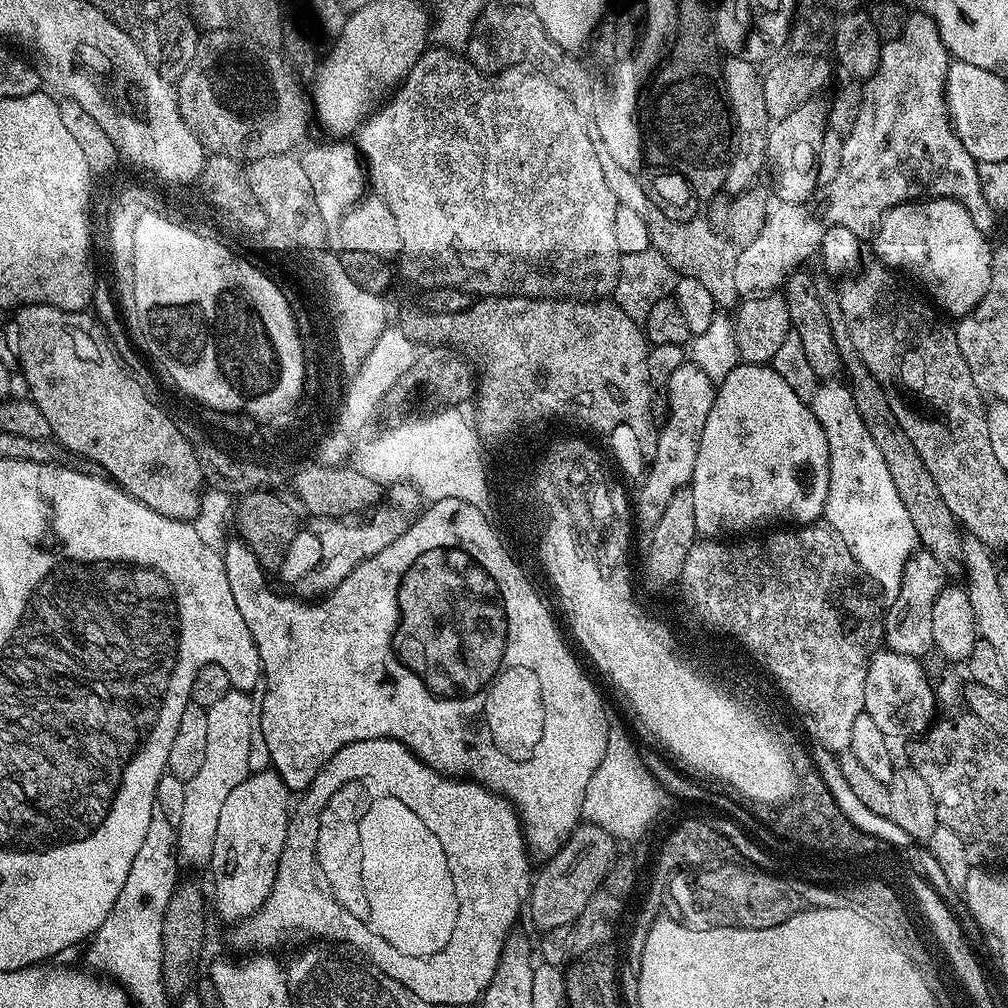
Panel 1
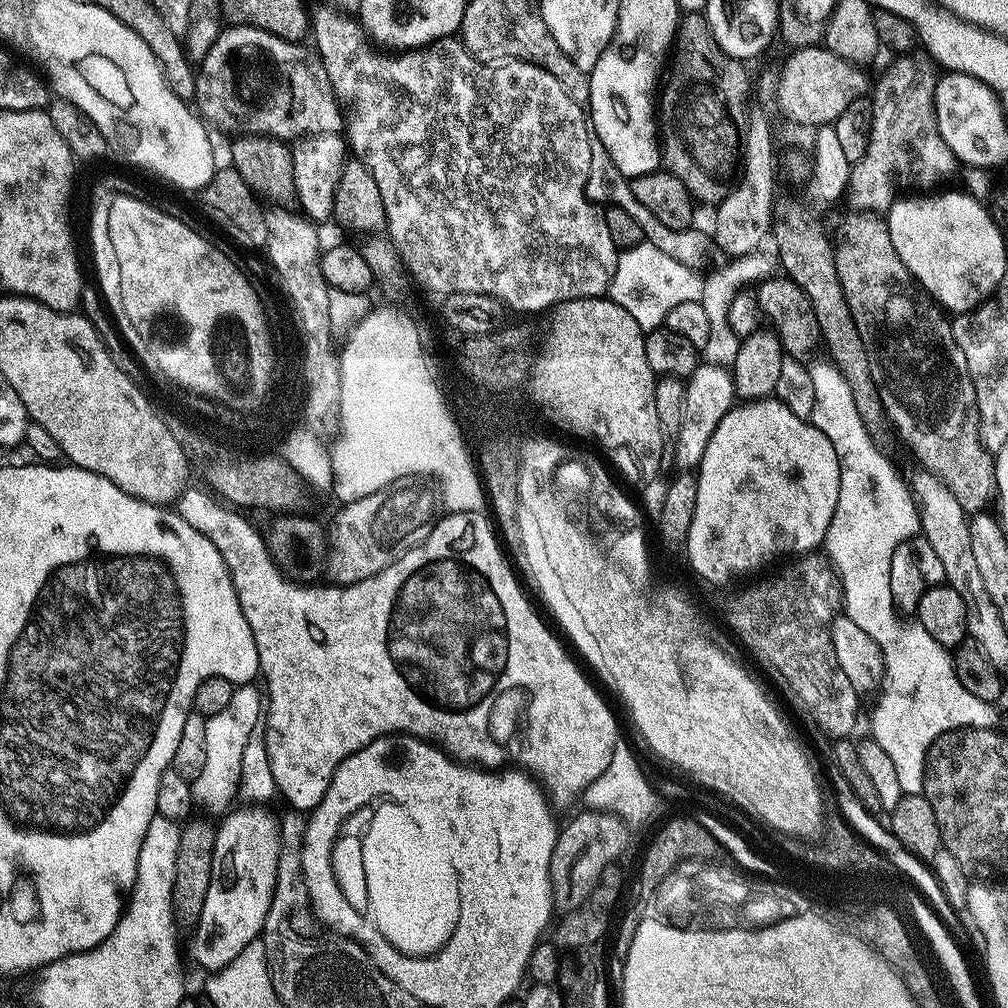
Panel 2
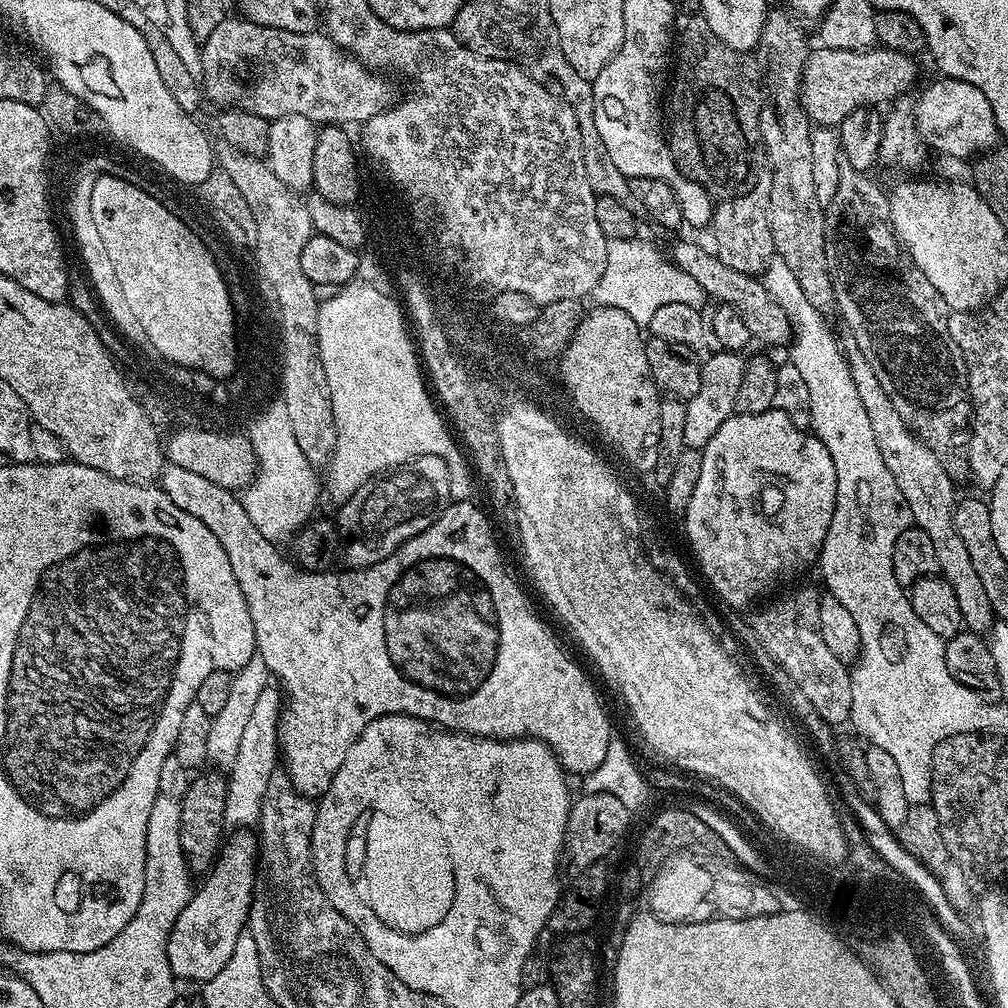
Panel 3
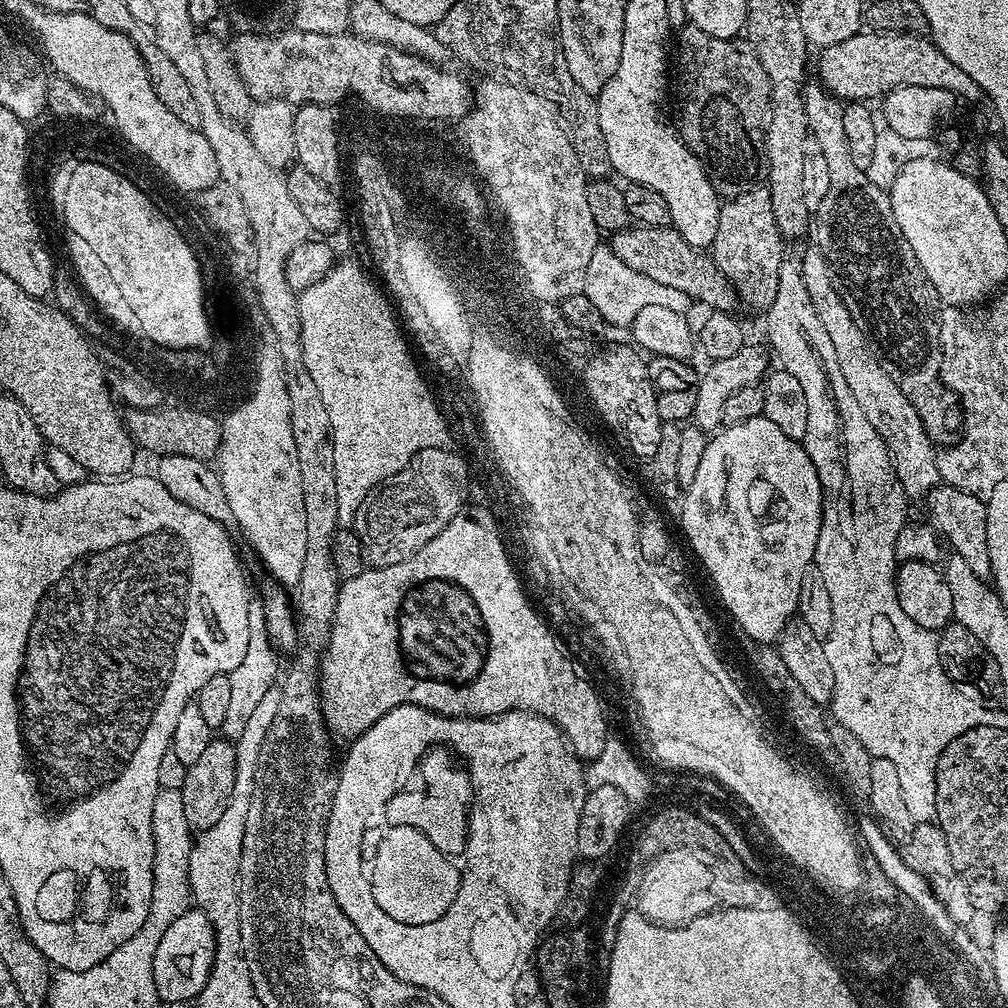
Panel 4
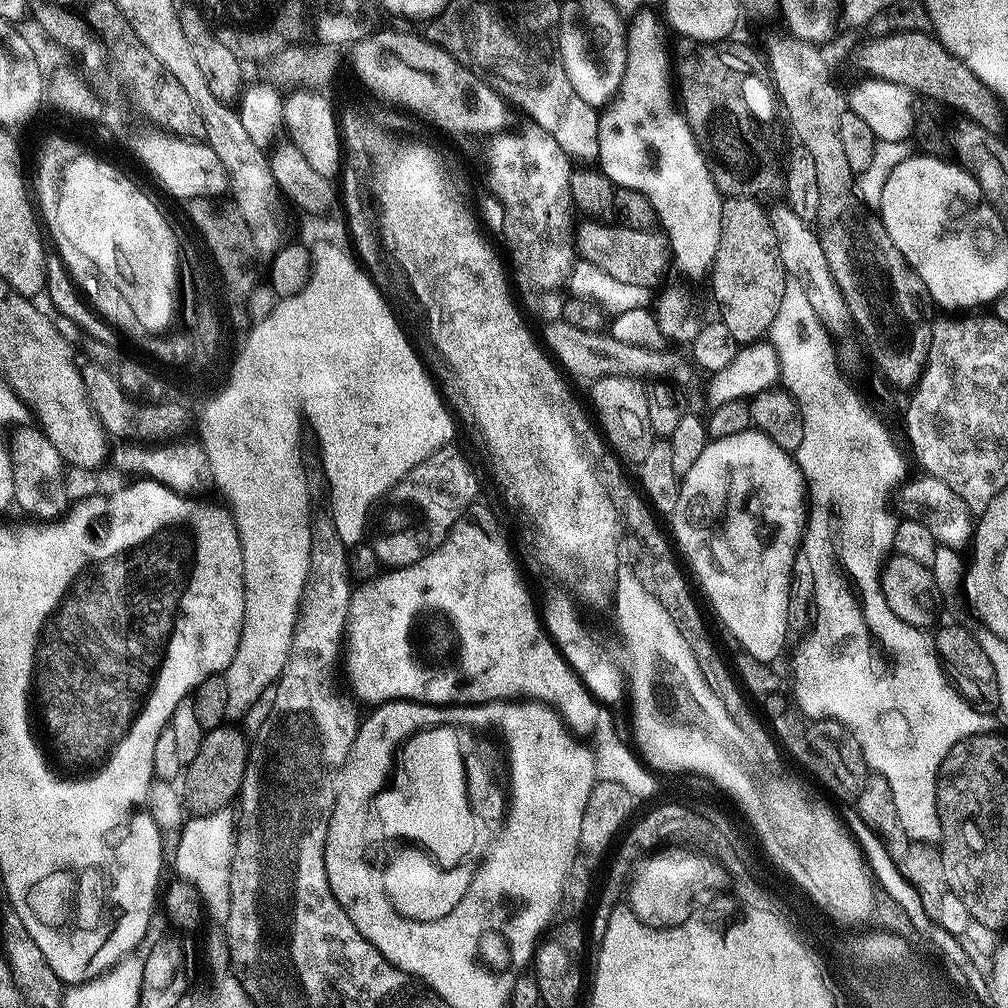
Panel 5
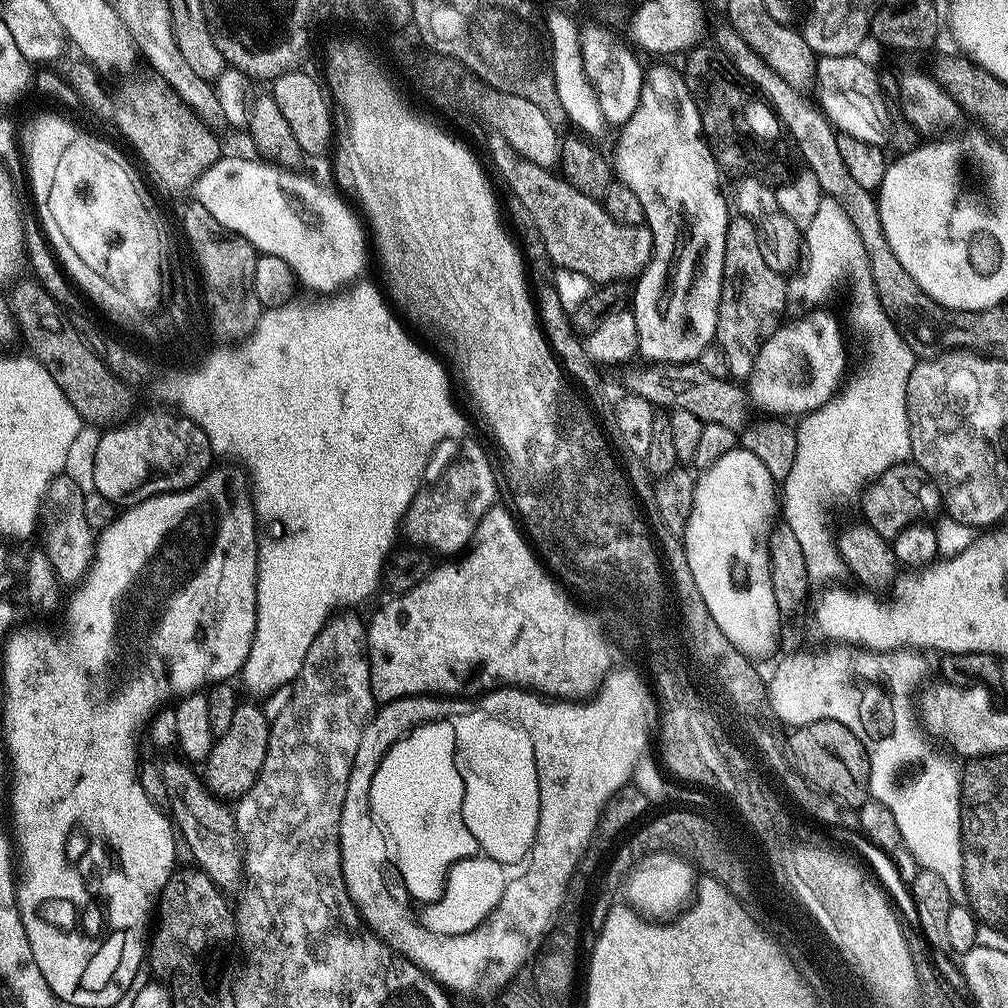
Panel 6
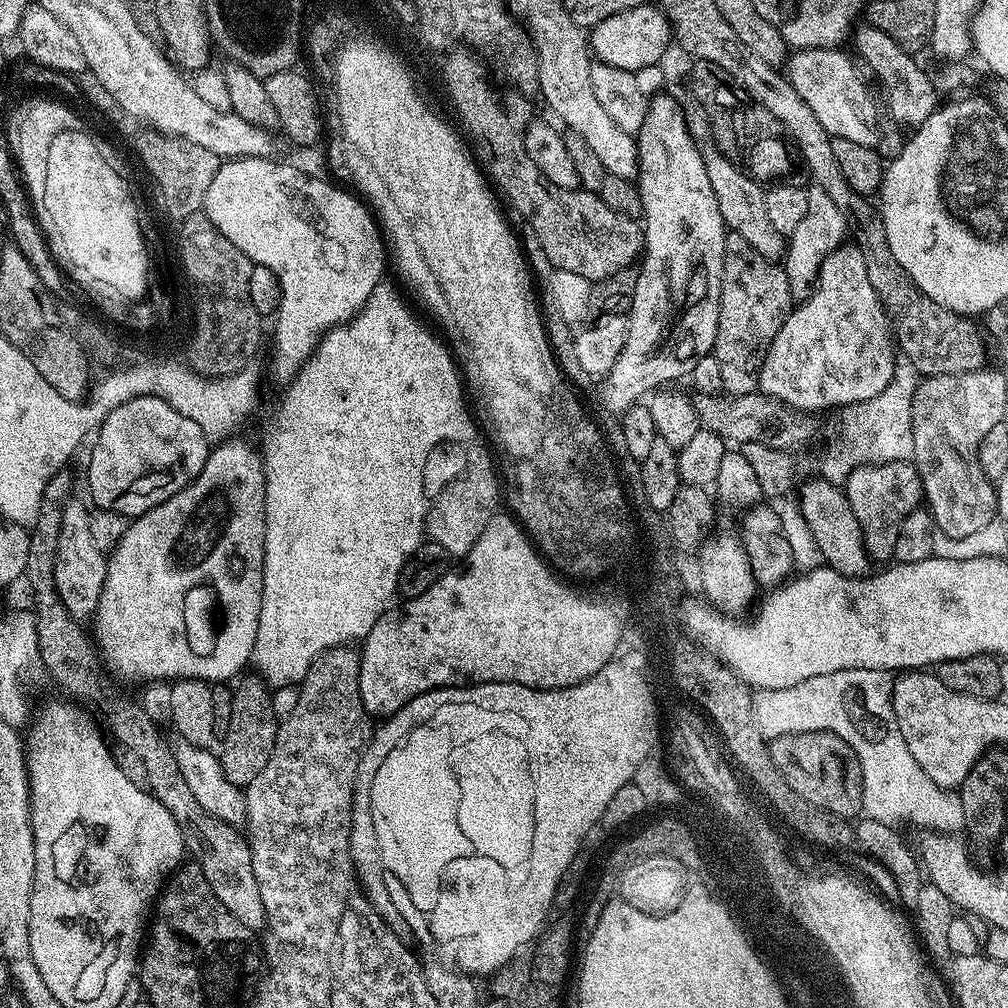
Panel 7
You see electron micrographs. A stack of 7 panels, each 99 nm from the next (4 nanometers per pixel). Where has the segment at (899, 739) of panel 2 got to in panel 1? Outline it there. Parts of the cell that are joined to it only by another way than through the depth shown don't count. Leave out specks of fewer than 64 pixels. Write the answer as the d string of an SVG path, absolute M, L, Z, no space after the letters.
M832 386L817 387L816 398L810 404L828 443L829 481L825 521L858 557L863 572L870 572L884 586L900 583L905 562L919 545L917 532L894 487L889 467L882 462L882 454L878 446L874 446L870 430L866 430L866 422L862 422L854 406L851 391L844 386L828 387Z

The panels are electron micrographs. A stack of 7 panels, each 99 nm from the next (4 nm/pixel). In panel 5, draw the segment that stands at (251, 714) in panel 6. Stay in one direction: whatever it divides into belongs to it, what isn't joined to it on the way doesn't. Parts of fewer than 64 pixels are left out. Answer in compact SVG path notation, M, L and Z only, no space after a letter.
M236 726L210 728L205 731L202 750L198 750L194 762L186 766L186 771L182 776L182 785L184 784L182 799L187 811L193 817L214 814L218 810L229 807L239 797L240 790L244 787L244 775L248 769L250 755L250 740L247 738L249 739Z

